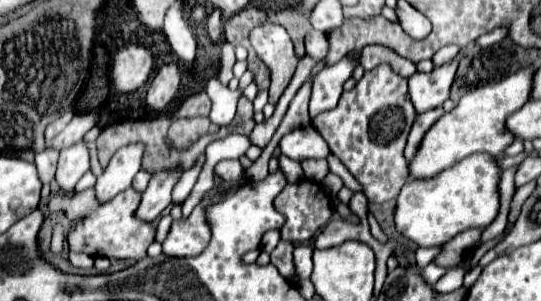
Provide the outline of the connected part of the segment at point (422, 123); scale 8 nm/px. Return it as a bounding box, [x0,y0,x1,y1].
[406,106,444,160]

